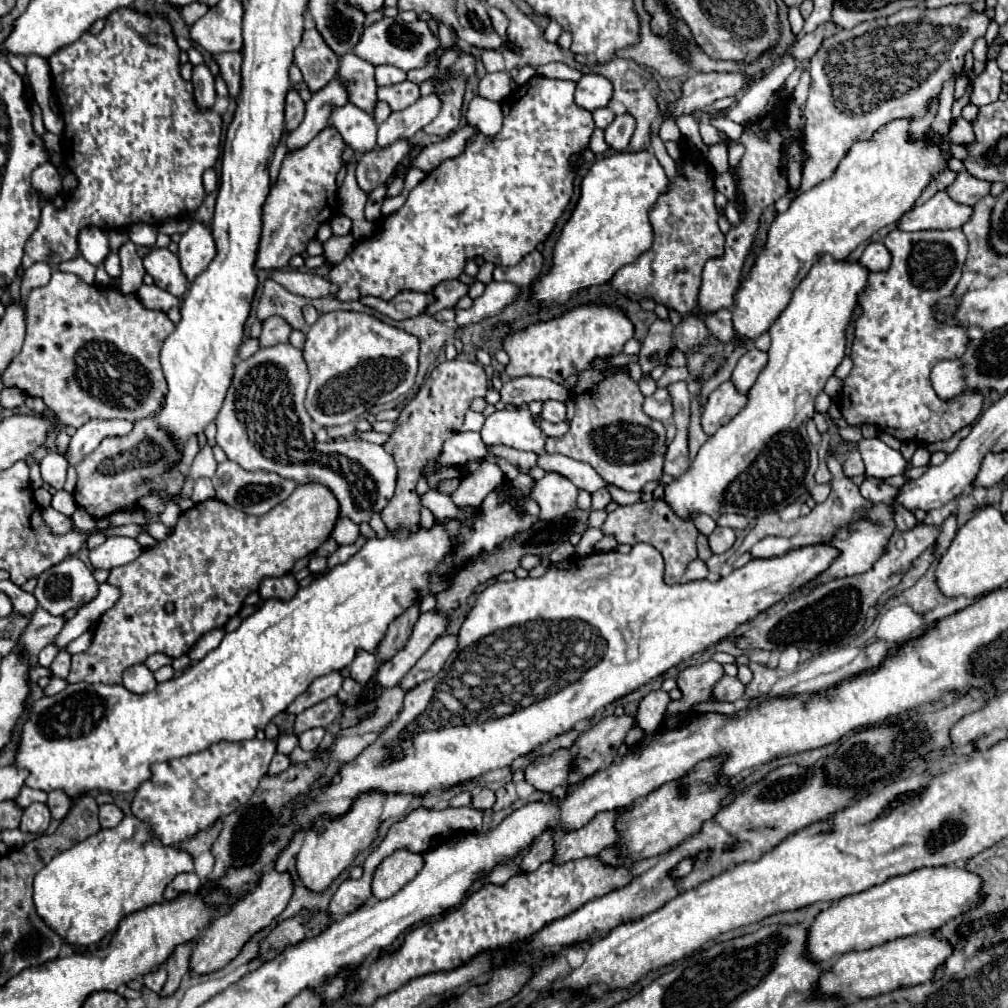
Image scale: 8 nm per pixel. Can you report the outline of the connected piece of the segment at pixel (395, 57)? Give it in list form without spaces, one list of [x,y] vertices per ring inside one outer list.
[[[381,18],[379,22],[373,22],[365,28],[361,34],[361,40],[355,46],[355,54],[363,58],[365,62],[379,66],[379,64],[391,64],[401,70],[413,70],[427,64],[429,54],[439,46],[439,38],[435,38],[423,20],[415,22],[403,22],[401,18]]]

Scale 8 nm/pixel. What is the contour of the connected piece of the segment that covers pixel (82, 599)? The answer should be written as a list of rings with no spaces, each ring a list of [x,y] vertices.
[[[75,556],[51,566],[37,576],[33,596],[39,606],[53,616],[63,616],[67,610],[91,602],[99,586],[85,564],[75,564]]]

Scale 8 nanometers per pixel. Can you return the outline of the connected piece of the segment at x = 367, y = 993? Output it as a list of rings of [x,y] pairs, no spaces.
[[[583,858],[565,862],[561,866],[545,862],[535,872],[521,872],[503,886],[485,884],[461,906],[447,912],[439,920],[413,928],[395,954],[375,960],[367,978],[361,980],[363,994],[353,994],[351,1002],[369,1006],[379,996],[401,988],[405,982],[417,976],[453,970],[471,960],[475,954],[491,948],[511,948],[515,942],[539,932],[545,924],[575,912],[585,902],[625,886],[631,880],[633,878],[627,868],[611,868],[601,864],[599,858]]]

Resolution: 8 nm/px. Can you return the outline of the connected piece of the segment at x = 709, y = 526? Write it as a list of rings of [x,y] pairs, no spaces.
[[[697,514],[697,516],[693,518],[693,524],[695,524],[695,528],[697,528],[701,534],[705,534],[705,536],[709,536],[709,534],[715,530],[715,526],[717,526],[713,518],[703,516],[703,514]]]

